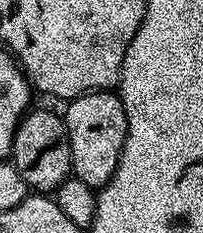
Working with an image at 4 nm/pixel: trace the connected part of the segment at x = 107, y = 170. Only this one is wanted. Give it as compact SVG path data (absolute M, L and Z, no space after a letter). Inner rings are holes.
M114 90L90 91L88 95L79 95L66 104L65 122L69 133L69 149L71 150L71 170L74 178L85 181L85 185L96 189L106 187L117 169L117 161L121 157L121 149L125 145L127 136L127 118L123 102L119 100Z

